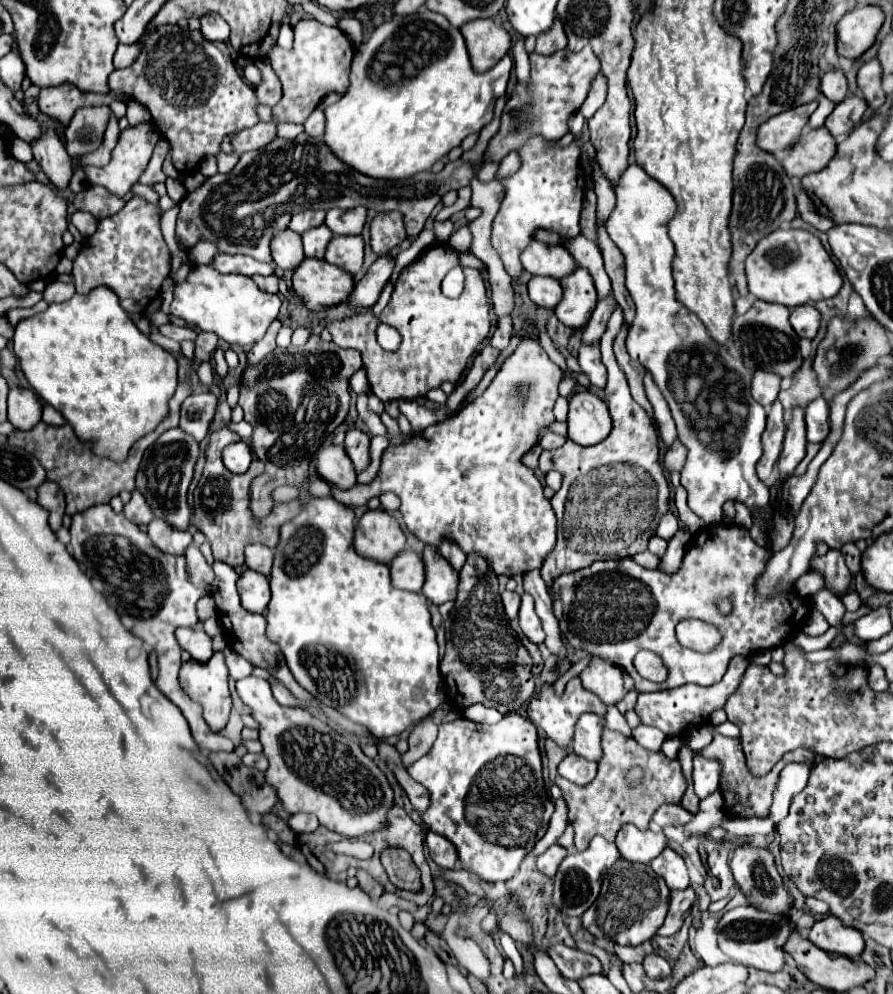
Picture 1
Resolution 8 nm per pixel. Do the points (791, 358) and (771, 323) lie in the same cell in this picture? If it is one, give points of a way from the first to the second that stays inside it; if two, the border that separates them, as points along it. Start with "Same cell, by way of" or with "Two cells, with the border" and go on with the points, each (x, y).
Same cell, by way of (792, 337), (785, 328)

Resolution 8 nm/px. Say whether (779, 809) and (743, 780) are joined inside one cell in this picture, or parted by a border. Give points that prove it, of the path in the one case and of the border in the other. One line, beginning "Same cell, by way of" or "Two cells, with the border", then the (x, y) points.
Two cells, with the border (768, 817), (771, 805), (773, 804), (774, 792), (777, 788), (778, 776), (780, 776), (782, 768), (786, 767), (786, 764)

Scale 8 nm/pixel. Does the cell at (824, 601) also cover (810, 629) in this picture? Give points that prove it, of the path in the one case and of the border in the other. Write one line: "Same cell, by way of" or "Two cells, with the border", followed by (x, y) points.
Two cells, with the border (812, 608), (814, 610), (817, 610), (818, 612), (821, 612), (825, 616), (825, 619), (827, 620), (827, 623), (829, 623), (830, 626)

